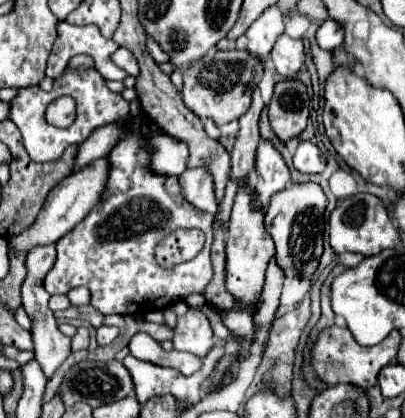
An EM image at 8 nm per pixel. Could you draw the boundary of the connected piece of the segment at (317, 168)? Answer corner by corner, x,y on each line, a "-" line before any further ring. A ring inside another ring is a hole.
299,141
297,153
293,157
293,165
299,173
313,175
313,173
321,173
325,169
325,157
319,151
319,147
313,145
311,141

